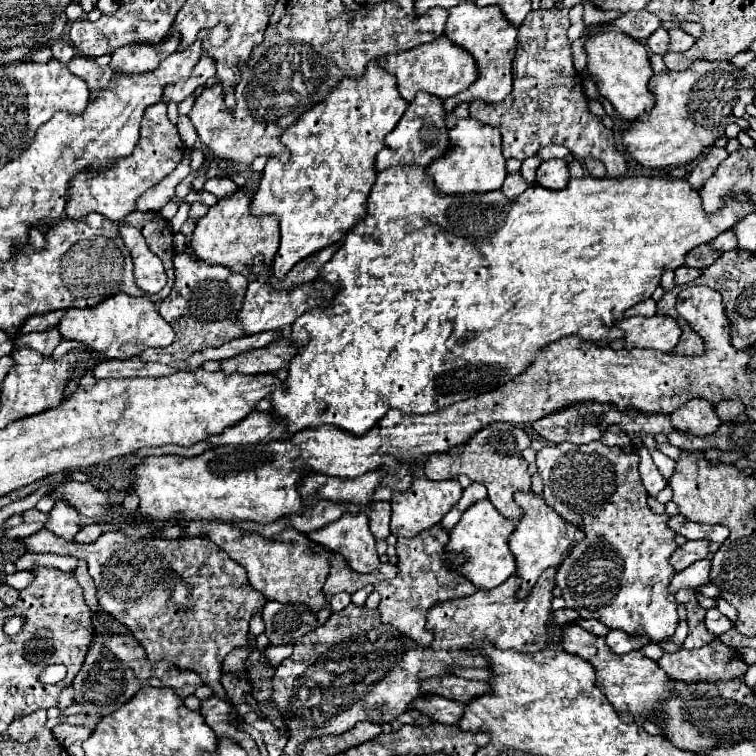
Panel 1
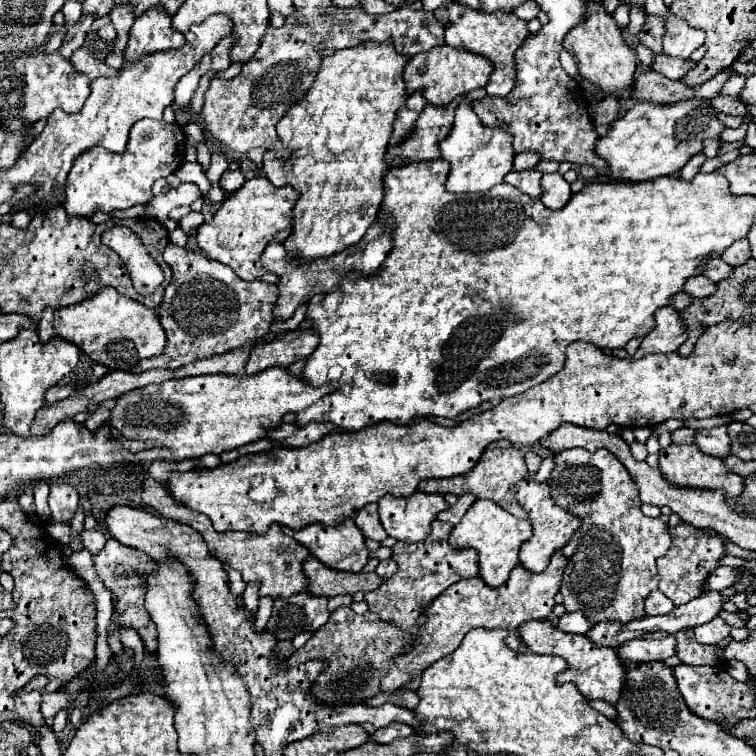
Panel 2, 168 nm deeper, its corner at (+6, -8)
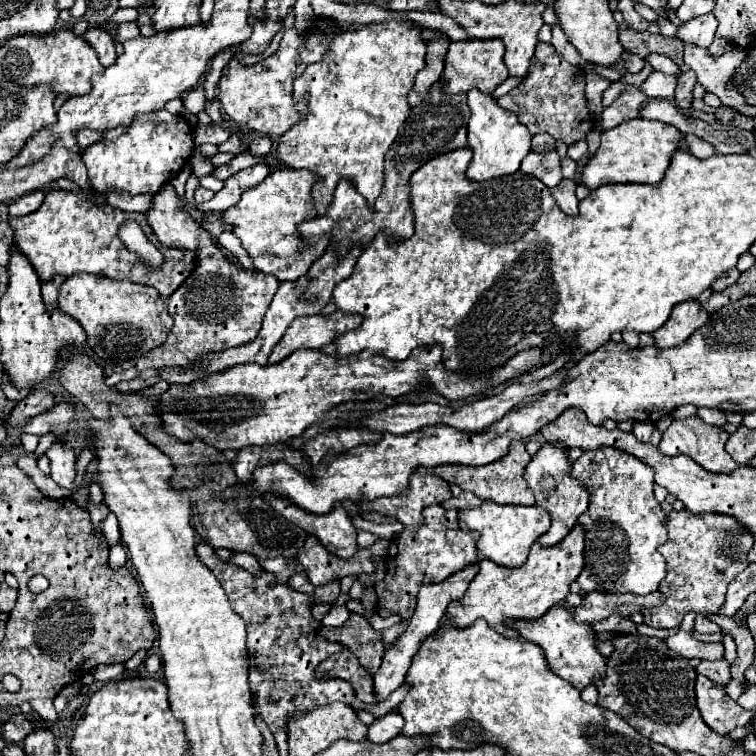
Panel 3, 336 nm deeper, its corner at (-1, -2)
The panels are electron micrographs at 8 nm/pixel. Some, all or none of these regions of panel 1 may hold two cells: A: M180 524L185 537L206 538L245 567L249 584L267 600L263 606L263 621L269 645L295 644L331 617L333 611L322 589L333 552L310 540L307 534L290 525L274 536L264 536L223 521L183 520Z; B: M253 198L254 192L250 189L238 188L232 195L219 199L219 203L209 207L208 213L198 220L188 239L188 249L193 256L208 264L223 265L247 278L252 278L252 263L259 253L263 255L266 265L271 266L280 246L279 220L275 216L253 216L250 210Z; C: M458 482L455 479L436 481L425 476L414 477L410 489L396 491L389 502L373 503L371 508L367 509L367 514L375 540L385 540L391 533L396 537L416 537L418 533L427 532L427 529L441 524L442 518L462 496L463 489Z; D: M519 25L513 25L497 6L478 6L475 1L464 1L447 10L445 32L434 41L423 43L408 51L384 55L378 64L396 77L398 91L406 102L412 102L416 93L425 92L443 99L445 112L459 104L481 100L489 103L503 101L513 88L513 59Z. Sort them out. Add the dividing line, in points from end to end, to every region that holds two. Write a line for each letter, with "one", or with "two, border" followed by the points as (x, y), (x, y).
A: two, border (327, 600), (324, 606), (316, 611), (304, 603), (267, 601)
B: one
C: two, border (389, 502), (389, 528), (391, 532)
D: two, border (443, 35), (452, 43), (458, 44), (468, 52), (476, 63), (476, 79), (444, 101)

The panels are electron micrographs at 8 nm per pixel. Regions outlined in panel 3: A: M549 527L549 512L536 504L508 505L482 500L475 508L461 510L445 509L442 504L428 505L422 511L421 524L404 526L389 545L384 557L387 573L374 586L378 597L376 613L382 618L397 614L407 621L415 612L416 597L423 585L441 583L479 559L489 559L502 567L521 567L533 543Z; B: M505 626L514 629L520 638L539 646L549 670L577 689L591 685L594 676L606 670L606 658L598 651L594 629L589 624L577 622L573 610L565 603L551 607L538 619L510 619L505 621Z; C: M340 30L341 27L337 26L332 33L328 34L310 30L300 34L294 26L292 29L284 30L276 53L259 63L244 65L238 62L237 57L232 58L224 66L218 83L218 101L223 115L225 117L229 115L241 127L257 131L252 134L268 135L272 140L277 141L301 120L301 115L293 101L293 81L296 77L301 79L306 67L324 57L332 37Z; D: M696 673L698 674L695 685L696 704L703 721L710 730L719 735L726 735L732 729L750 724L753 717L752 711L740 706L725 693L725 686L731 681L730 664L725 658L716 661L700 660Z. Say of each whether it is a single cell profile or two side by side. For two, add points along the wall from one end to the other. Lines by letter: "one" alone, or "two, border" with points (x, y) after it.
A: two, border (458, 510), (458, 525), (463, 530), (473, 530), (477, 534), (475, 545), (479, 558)
B: one
C: one
D: two, border (698, 674), (703, 674), (724, 686)

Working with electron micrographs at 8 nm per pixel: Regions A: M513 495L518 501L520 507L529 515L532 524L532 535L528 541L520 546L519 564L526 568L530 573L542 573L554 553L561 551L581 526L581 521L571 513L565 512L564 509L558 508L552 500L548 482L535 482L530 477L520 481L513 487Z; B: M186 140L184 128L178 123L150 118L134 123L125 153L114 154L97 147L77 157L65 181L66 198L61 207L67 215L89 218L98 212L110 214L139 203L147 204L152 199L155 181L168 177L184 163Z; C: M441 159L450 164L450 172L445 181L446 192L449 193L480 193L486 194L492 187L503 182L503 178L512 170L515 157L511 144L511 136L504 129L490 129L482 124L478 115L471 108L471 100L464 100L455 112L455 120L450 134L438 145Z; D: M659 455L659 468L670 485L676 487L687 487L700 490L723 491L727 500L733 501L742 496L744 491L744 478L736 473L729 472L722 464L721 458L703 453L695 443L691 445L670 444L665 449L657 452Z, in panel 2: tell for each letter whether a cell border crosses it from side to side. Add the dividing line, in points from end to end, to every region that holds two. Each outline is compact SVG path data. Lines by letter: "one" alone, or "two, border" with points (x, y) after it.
A: one
B: one
C: one
D: one

